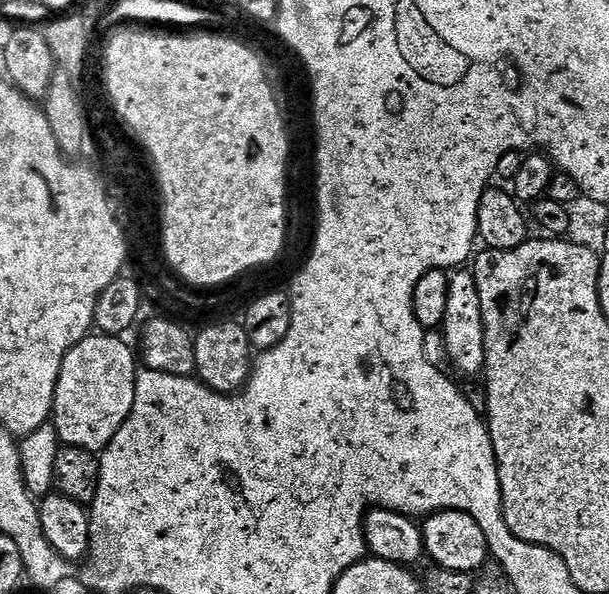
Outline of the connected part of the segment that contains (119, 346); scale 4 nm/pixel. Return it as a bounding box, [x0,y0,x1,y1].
[54,333,137,448]

